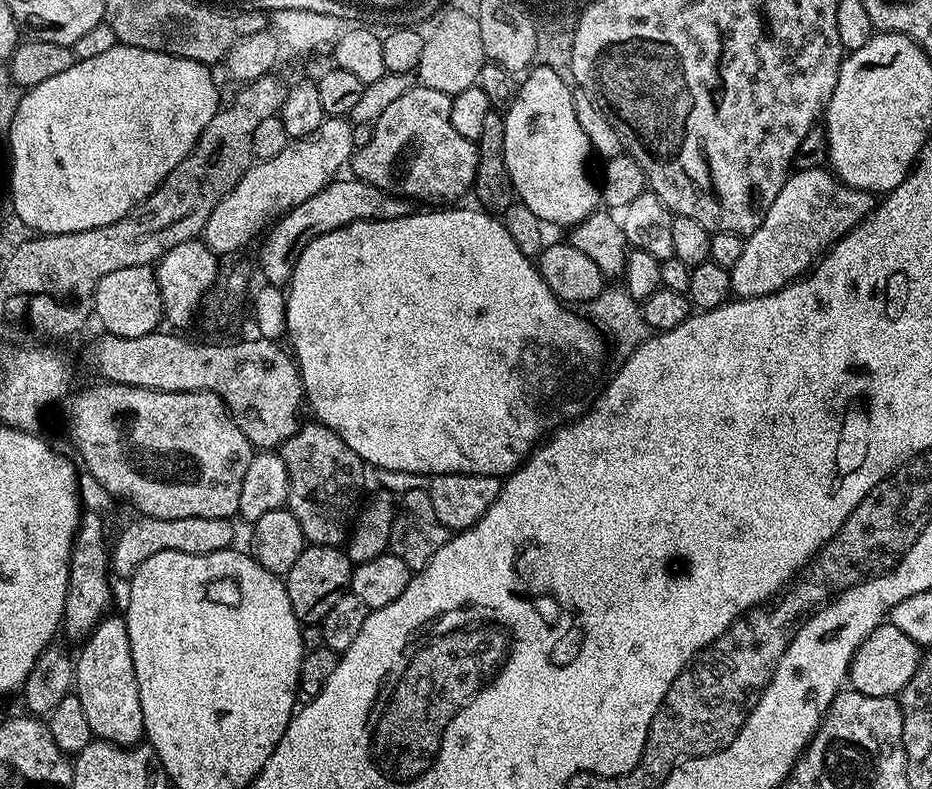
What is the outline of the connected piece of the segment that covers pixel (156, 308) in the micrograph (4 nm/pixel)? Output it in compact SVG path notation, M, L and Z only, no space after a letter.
M149 265L126 266L106 274L96 287L92 299L95 319L105 333L122 338L142 338L142 334L150 334L161 327L164 320L162 294L158 290L158 278Z

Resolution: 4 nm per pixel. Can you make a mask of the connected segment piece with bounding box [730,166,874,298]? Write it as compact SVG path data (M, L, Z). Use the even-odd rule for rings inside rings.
M827 167L793 171L766 210L762 226L745 239L742 254L730 269L733 293L740 298L765 296L799 280L837 240L863 222L873 207L873 193L846 186Z

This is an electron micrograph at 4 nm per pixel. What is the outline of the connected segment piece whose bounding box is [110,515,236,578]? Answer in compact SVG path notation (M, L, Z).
M137 515L136 520L132 520L120 532L120 538L115 539L114 545L110 550L110 568L113 573L116 572L124 578L130 578L136 573L136 568L146 558L154 554L162 554L162 550L178 550L182 554L214 554L223 548L233 547L236 532L232 529L233 521L222 518L154 518L153 516Z

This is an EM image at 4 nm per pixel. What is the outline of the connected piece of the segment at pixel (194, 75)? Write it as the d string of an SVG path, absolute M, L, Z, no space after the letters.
M116 43L110 50L98 54L95 58L76 60L70 70L62 70L62 74L49 78L38 86L27 89L21 95L18 102L18 110L14 118L6 125L8 132L8 156L12 159L12 173L8 176L8 188L12 191L11 211L26 226L30 226L33 233L53 236L54 234L70 234L78 230L94 230L98 226L106 226L110 222L118 222L136 204L140 204L154 190L158 190L165 178L190 154L190 150L196 145L196 139L202 134L202 130L214 118L214 114L222 107L216 96L214 82L211 80L211 71L205 65L187 60L181 56L171 56L165 52L154 50L142 50L134 46L126 46Z

